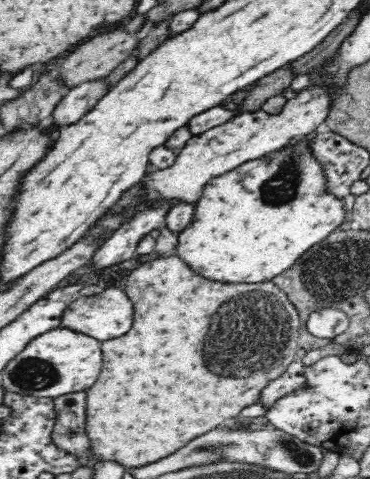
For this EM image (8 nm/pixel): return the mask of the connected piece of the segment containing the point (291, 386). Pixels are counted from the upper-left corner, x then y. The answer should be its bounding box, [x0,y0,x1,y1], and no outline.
[257,360,308,410]

